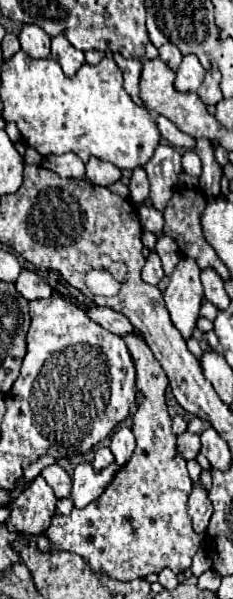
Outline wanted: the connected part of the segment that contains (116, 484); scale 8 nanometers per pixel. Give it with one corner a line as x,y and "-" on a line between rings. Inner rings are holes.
133,331
123,339
133,355
137,389
143,397
143,403
133,415
133,435
137,439
135,453
115,473
99,499
83,509
73,509
67,517
55,515
51,525
35,537
35,543
43,553
73,551
81,555
95,573
107,573
117,581
131,581
145,579
149,573
159,573
165,567
173,573
189,569
193,555
203,549
203,537
193,531
187,513
187,499
193,483
185,459
175,449
177,437
171,431
171,417
165,407
167,375
141,333

